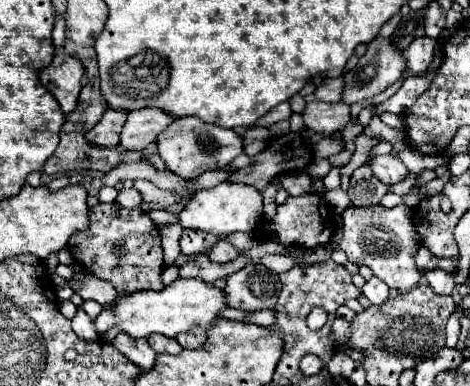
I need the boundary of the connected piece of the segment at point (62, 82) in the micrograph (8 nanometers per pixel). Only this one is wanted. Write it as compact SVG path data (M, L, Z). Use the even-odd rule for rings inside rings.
M54 48L52 62L40 70L40 82L60 102L64 114L72 112L80 94L80 80L84 76L82 62L64 48Z

